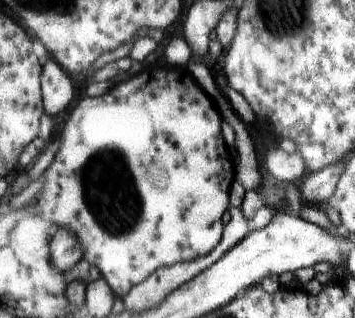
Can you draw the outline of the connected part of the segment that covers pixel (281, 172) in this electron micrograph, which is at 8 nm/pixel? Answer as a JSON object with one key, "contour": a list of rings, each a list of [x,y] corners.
{"contour":[[[281,148],[267,155],[265,165],[267,165],[267,171],[279,181],[294,182],[301,179],[303,174],[308,174],[299,153],[287,153]]]}

